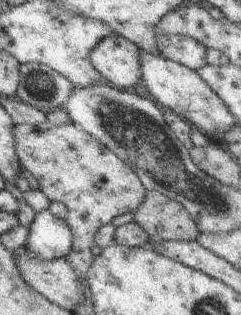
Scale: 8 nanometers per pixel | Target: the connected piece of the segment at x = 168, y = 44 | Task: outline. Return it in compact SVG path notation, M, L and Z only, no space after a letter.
M159 34L155 36L155 43L165 58L189 67L195 72L207 64L207 47L188 36L178 34L175 36L165 36Z

